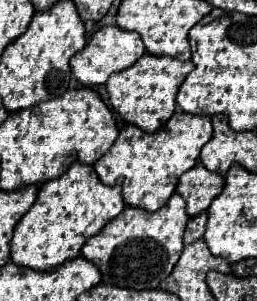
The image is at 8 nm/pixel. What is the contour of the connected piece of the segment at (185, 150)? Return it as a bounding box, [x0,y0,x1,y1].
[95,112,211,212]

